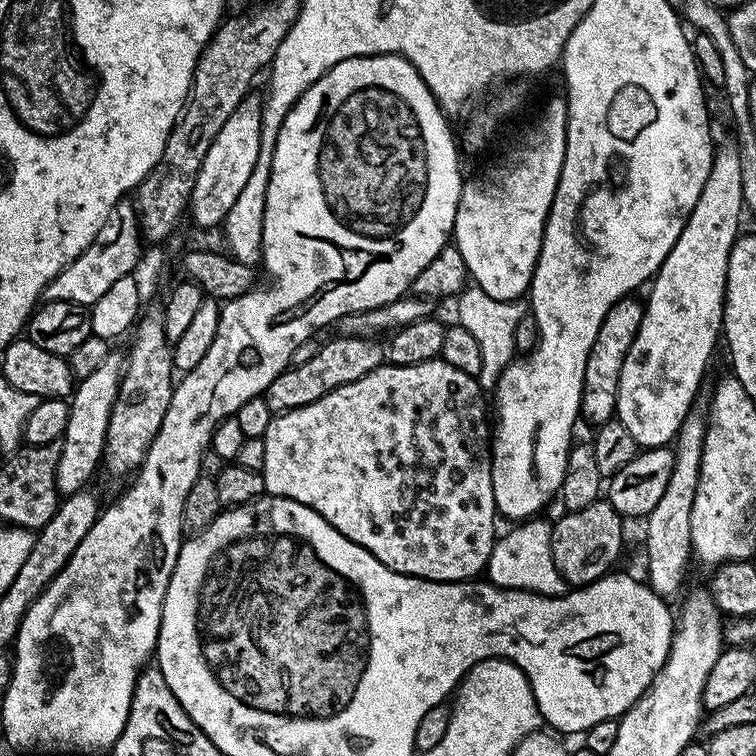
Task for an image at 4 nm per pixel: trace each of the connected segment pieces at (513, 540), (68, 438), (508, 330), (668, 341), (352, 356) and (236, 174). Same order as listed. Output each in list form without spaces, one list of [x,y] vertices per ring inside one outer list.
[[[529,518],[512,526],[508,533],[501,535],[488,559],[486,576],[491,583],[500,588],[513,588],[523,592],[537,592],[543,596],[562,596],[566,591],[566,585],[558,566],[554,566],[552,557],[552,524],[549,521],[540,520],[544,518]]]
[[[109,351],[106,362],[90,374],[90,378],[79,381],[75,385],[70,397],[68,409],[70,410],[70,422],[66,422],[64,439],[60,441],[62,446],[62,458],[58,458],[58,470],[56,471],[56,488],[61,497],[73,496],[75,492],[85,491],[95,474],[96,468],[101,467],[106,444],[106,426],[110,426],[110,414],[112,407],[116,405],[116,395],[120,392],[120,377],[124,374],[125,357]]]
[[[467,287],[457,299],[457,321],[470,331],[481,347],[482,370],[477,376],[480,387],[486,392],[493,391],[501,373],[515,359],[516,347],[514,346],[514,331],[518,322],[528,314],[528,304],[525,299],[504,301],[490,298],[481,288]]]
[[[717,147],[706,186],[702,186],[702,194],[698,202],[694,202],[694,210],[688,215],[682,234],[678,234],[678,242],[674,242],[670,254],[666,254],[662,266],[656,271],[647,289],[648,300],[644,304],[642,326],[622,362],[616,416],[622,426],[626,426],[630,434],[634,434],[634,442],[641,449],[671,445],[686,414],[697,403],[696,391],[704,380],[704,371],[707,370],[708,359],[716,348],[716,340],[718,344],[722,336],[728,258],[736,237],[741,235],[740,212],[744,211],[740,153],[735,147]]]
[[[336,336],[332,341],[321,343],[314,358],[306,362],[285,368],[274,382],[264,391],[266,406],[270,406],[273,414],[298,410],[302,406],[310,406],[310,402],[318,402],[318,398],[326,398],[334,390],[346,386],[350,382],[358,382],[358,378],[366,378],[375,368],[386,360],[386,348],[379,339],[367,336]]]
[[[259,95],[245,96],[244,101],[234,110],[234,114],[230,114],[226,126],[218,130],[218,138],[214,138],[214,146],[210,146],[206,158],[202,158],[202,166],[198,170],[190,201],[190,216],[192,212],[192,220],[198,227],[219,229],[230,206],[238,202],[238,194],[242,194],[250,173],[254,170],[254,162],[258,162],[258,150],[262,146],[263,109],[264,105]]]

